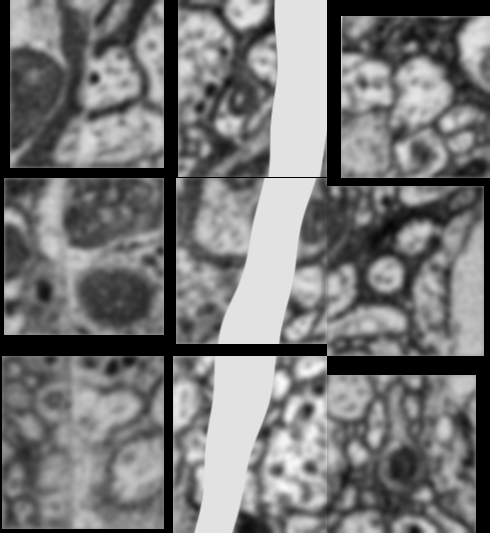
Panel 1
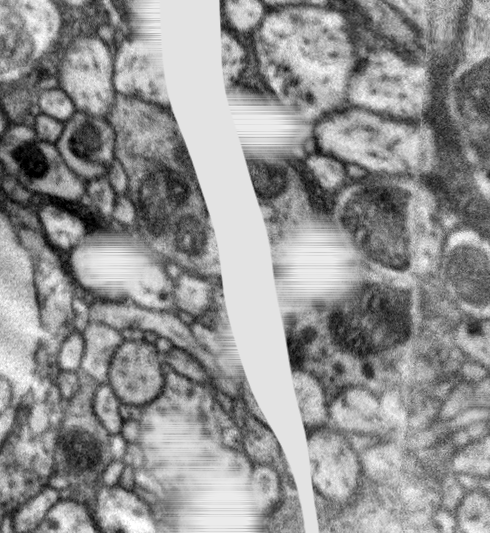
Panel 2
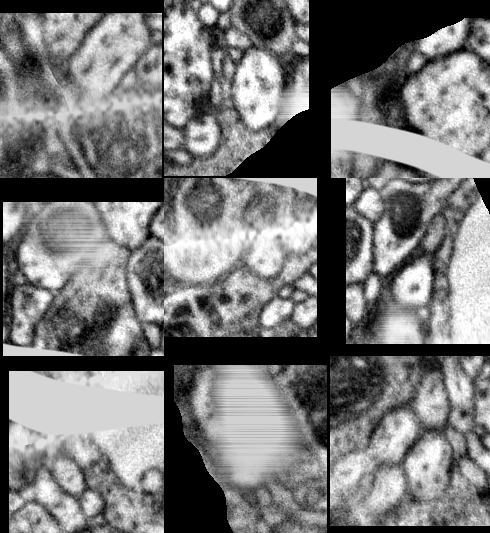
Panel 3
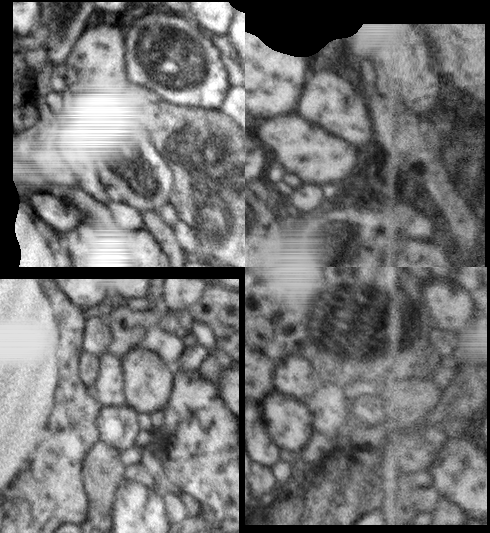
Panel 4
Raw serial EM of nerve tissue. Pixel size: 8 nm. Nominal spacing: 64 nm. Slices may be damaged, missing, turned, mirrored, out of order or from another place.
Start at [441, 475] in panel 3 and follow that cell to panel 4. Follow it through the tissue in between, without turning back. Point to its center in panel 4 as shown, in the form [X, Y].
[290, 424]

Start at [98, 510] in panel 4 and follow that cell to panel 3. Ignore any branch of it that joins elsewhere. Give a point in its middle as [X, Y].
[257, 10]

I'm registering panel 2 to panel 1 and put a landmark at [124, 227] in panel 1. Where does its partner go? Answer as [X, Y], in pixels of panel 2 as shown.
[364, 246]

